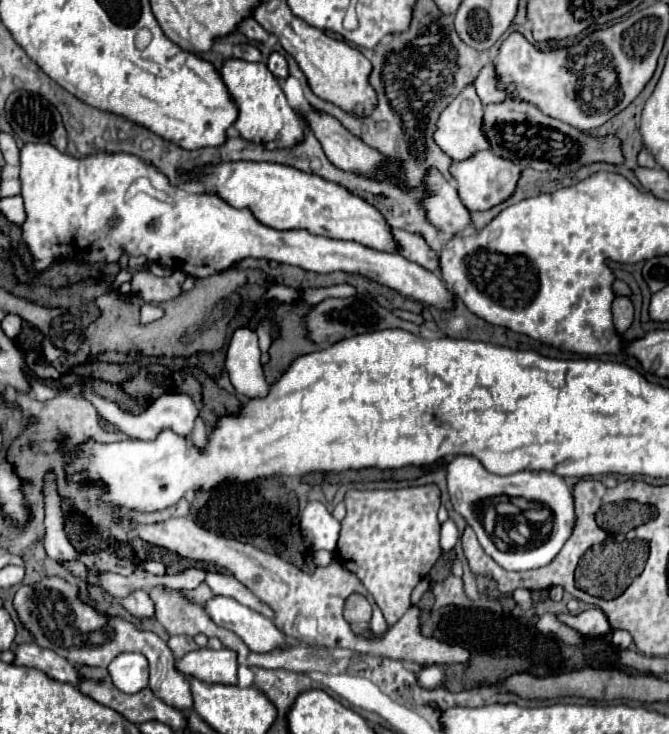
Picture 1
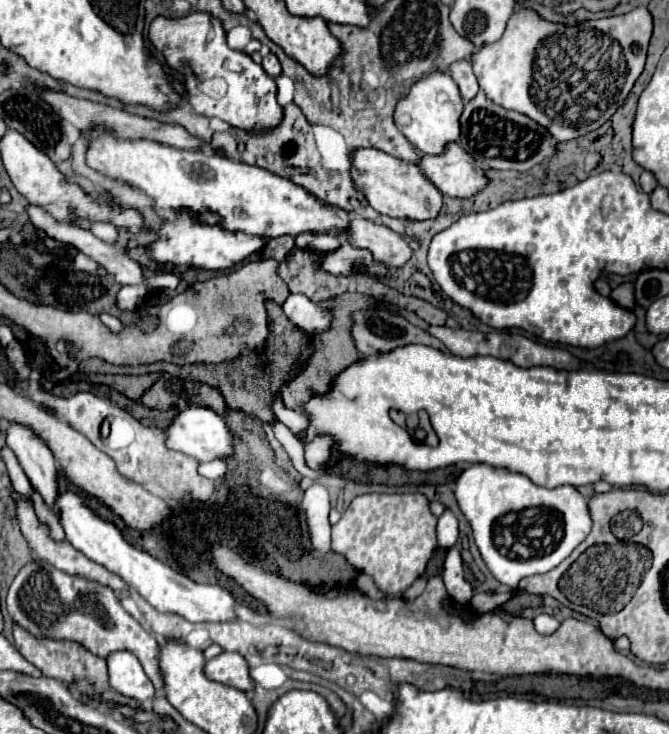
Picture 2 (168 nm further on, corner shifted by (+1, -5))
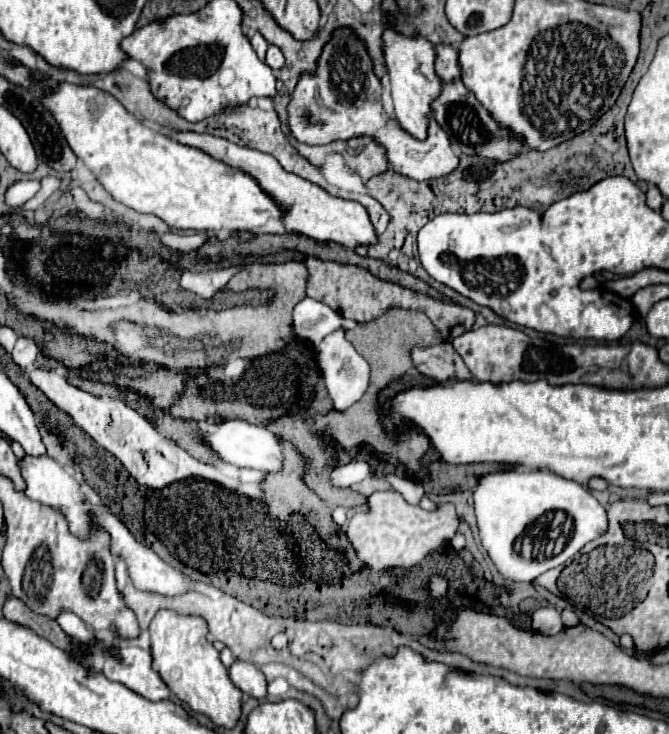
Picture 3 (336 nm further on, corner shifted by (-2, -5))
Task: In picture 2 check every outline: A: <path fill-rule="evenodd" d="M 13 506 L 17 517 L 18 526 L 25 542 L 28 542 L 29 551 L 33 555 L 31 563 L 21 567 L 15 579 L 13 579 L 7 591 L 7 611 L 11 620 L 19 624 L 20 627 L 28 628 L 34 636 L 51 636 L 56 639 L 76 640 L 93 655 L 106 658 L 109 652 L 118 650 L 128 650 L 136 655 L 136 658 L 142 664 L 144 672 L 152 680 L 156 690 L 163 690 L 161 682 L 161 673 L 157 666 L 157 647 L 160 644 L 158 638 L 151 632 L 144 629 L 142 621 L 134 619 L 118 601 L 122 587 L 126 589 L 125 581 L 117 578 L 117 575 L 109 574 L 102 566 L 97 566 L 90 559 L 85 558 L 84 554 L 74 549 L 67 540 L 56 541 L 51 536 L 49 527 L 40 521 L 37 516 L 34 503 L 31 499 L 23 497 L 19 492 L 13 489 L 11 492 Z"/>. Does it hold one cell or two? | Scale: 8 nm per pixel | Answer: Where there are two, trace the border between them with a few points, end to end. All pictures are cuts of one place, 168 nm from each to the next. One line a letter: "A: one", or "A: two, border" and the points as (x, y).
A: two, border (33, 558), (37, 557), (71, 574), (83, 575), (87, 579), (106, 584), (118, 594)

